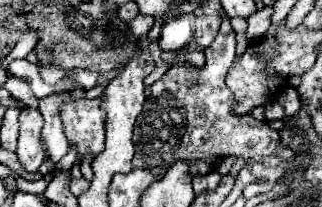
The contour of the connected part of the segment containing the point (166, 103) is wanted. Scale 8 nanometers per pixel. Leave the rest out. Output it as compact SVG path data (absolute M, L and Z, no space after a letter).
M229 19L221 23L217 37L205 49L205 57L207 61L203 67L177 63L151 85L151 95L145 99L143 111L139 113L133 129L133 165L149 169L155 175L163 175L165 169L175 161L187 159L191 161L191 175L197 175L209 173L219 157L233 153L255 161L253 175L275 181L277 171L265 169L259 161L273 153L285 153L287 157L293 157L293 153L279 147L281 143L277 131L271 129L267 121L257 121L253 115L237 117L229 113L233 95L225 85L225 75L235 59L235 31L231 29Z

